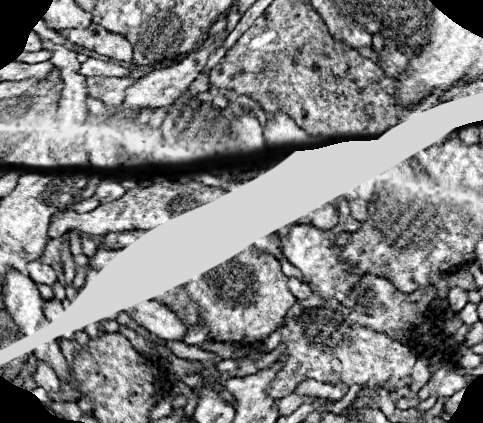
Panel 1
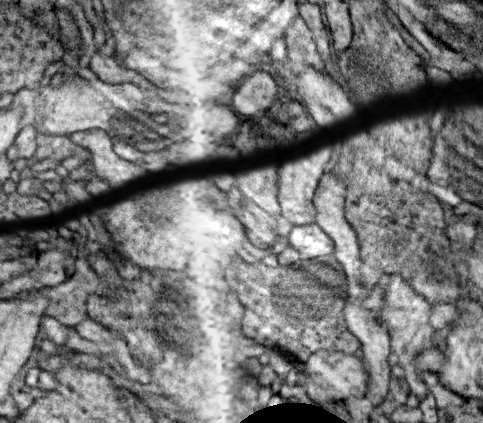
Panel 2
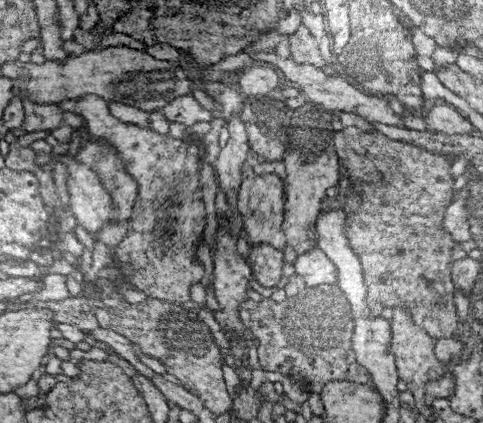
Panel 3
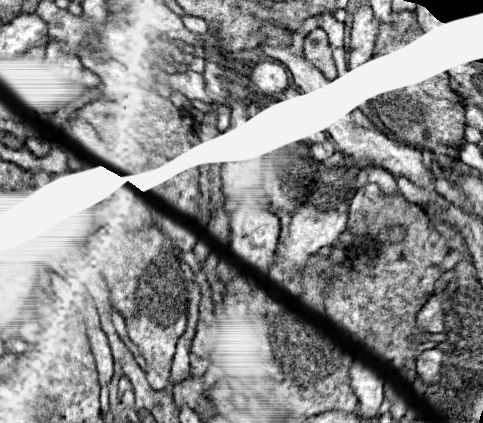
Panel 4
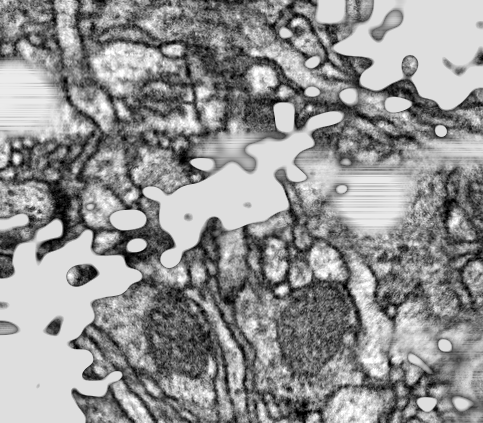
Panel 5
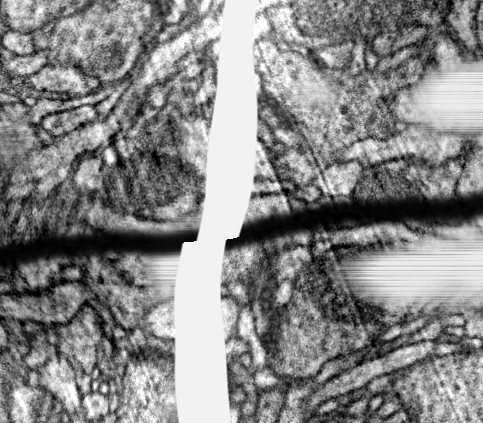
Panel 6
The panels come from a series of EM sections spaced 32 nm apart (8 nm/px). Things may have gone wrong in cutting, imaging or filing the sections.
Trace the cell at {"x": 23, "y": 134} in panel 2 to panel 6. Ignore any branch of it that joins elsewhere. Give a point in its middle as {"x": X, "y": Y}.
{"x": 85, "y": 381}

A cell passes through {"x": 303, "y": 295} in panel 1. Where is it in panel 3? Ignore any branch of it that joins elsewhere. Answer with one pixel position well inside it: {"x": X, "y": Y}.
{"x": 198, "y": 294}

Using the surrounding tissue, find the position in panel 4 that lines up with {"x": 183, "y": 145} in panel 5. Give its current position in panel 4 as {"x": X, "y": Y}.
{"x": 183, "y": 104}

